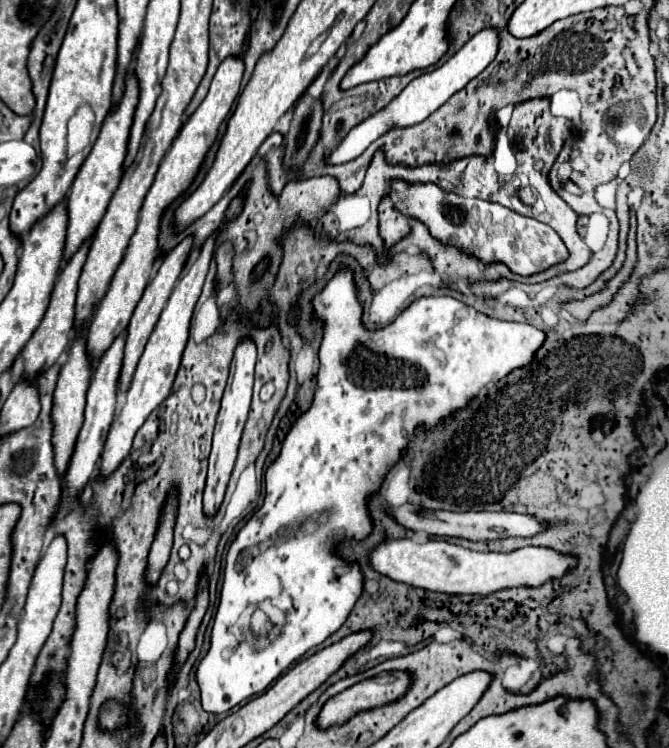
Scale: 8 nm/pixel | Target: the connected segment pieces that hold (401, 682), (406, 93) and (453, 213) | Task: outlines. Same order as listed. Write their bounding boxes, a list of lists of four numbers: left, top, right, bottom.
[[318,671,408,727],[324,29,500,165],[392,181,568,277]]

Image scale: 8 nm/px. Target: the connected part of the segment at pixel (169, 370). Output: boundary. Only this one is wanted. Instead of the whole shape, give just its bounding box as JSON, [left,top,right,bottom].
[98,237,216,477]

